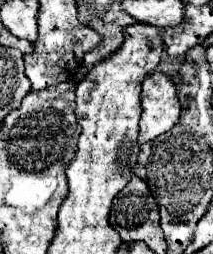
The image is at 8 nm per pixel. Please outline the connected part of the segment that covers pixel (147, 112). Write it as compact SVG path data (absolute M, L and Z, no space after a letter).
M153 72L143 80L141 92L141 120L139 120L139 144L145 144L159 134L165 134L179 122L181 106L177 98L177 86L173 78L163 72Z

